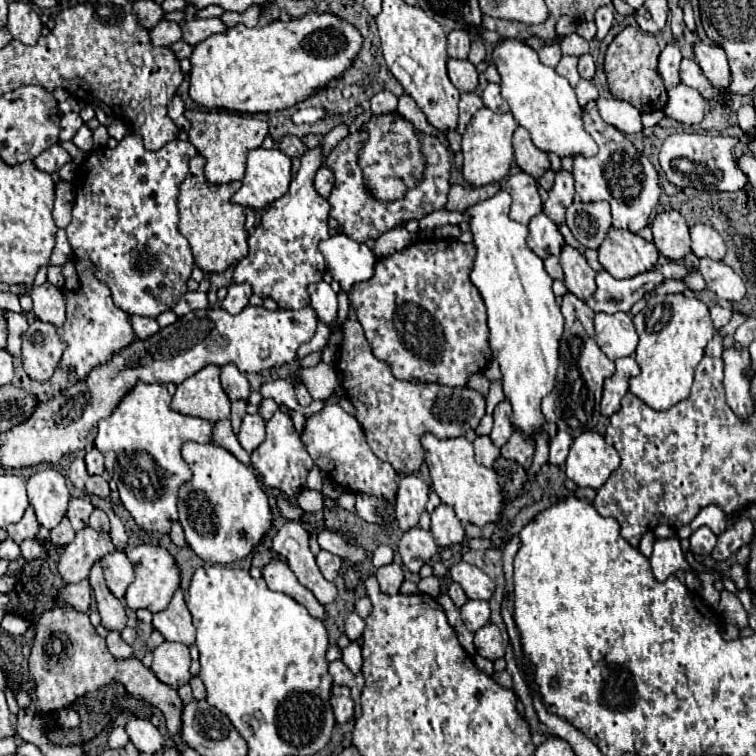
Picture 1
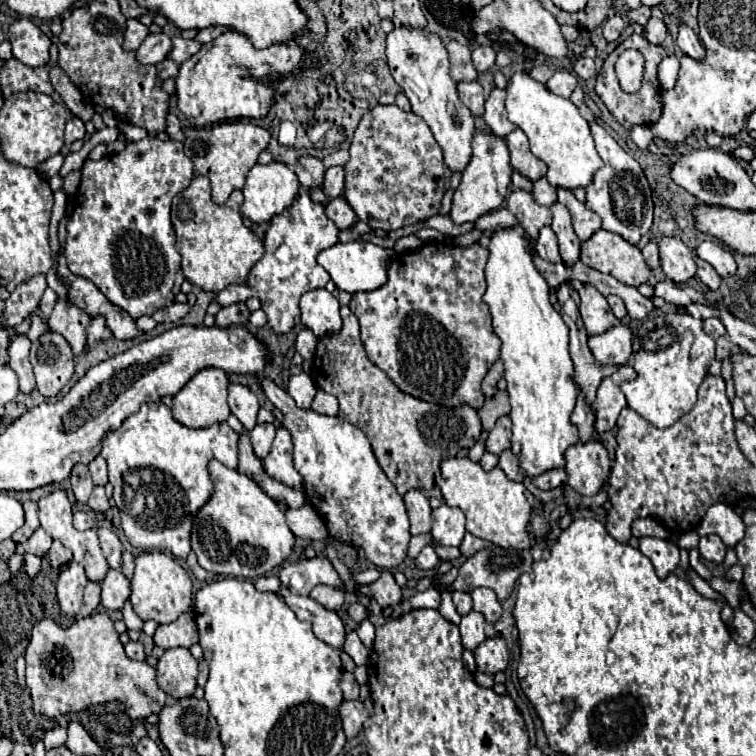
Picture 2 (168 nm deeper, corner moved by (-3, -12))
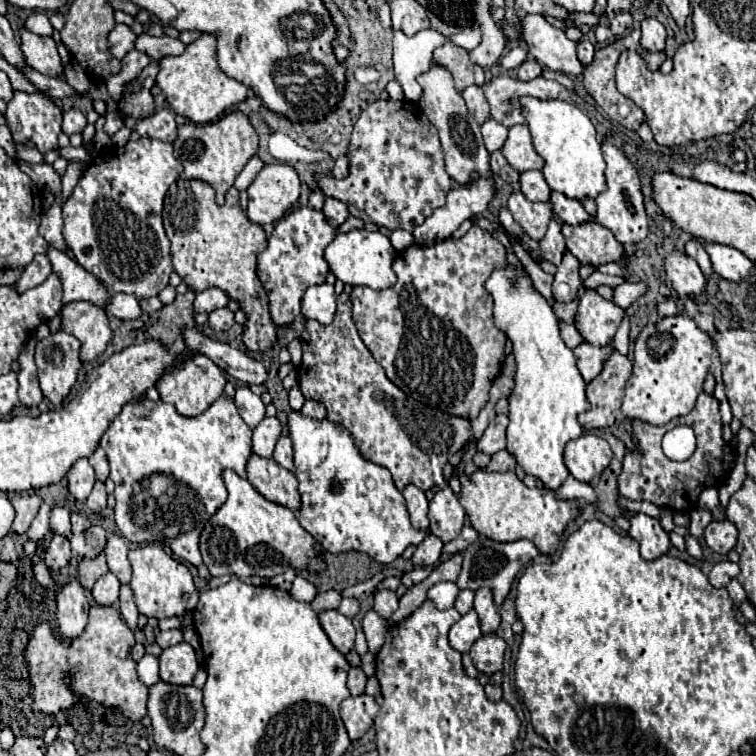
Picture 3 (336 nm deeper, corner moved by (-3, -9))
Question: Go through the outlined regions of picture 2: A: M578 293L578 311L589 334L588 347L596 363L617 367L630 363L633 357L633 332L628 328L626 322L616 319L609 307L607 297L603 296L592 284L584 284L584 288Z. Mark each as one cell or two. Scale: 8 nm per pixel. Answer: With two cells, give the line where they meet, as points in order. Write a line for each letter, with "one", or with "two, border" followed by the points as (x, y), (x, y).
A: two, border (621, 322), (605, 330), (589, 336)

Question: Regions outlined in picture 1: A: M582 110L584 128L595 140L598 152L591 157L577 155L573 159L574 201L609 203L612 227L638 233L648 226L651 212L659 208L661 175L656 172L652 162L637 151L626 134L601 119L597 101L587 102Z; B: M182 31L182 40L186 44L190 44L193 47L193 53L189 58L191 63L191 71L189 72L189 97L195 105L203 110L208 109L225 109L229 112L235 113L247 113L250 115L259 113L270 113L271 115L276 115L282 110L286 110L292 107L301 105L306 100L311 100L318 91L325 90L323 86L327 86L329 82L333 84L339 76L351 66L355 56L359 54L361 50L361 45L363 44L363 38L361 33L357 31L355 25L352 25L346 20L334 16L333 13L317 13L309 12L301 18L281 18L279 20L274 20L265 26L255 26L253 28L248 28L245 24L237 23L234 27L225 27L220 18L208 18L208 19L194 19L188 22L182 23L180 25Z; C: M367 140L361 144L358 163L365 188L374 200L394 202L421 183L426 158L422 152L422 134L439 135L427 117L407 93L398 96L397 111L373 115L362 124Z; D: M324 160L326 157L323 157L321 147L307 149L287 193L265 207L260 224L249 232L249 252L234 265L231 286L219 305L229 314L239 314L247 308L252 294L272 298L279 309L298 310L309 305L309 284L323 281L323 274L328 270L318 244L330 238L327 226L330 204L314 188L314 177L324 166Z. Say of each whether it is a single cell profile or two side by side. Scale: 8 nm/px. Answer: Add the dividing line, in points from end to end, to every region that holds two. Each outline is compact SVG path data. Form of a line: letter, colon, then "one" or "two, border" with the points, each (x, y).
A: one
B: two, border (227, 29), (205, 37), (193, 47)
C: two, border (396, 111), (406, 117), (422, 133)
D: two, border (232, 283), (246, 282), (250, 285), (252, 293)

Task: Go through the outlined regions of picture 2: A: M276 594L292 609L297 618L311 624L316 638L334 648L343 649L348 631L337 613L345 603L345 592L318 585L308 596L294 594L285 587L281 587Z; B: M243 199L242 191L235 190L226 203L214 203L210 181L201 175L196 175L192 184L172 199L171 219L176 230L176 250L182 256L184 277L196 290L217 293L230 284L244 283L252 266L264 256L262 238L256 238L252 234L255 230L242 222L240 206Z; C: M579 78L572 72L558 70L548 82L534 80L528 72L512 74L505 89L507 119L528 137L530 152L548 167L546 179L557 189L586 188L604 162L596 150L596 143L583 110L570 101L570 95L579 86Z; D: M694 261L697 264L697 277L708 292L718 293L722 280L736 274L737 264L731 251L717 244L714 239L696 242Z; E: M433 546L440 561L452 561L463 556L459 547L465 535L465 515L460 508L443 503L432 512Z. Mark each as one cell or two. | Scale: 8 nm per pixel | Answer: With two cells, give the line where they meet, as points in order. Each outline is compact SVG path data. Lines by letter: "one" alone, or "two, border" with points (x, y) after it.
A: two, border (309, 595), (327, 609), (337, 612)
B: one
C: two, border (545, 83), (550, 90), (569, 99)
D: two, border (695, 255), (705, 260), (722, 279)
E: two, border (434, 541), (440, 546), (458, 547)

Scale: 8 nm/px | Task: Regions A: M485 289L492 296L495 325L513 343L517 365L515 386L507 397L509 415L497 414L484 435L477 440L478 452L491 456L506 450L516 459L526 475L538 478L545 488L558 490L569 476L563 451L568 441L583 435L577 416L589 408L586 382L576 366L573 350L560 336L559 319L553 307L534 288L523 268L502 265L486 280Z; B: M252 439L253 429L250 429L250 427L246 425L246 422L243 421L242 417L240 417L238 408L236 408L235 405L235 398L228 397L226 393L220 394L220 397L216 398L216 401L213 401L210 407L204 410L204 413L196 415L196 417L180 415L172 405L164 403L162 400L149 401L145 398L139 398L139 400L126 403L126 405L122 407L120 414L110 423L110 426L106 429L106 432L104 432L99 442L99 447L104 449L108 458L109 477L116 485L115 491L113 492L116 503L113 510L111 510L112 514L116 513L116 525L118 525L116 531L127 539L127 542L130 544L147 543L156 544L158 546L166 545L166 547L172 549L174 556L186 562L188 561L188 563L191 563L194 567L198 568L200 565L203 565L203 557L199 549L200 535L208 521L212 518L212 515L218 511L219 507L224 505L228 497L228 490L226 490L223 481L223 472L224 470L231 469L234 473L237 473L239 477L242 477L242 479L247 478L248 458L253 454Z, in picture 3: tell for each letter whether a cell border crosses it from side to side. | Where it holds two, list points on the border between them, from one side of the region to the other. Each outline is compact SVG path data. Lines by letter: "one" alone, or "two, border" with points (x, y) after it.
A: two, border (507, 416), (508, 422), (505, 428), (506, 449)
B: one

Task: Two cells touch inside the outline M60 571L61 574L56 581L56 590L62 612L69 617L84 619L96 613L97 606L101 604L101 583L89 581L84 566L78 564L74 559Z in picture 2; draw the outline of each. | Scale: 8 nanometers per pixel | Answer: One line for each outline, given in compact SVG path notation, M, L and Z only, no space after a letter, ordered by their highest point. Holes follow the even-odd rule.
M73 559L60 571L56 581L58 604L69 617L79 618L84 589L89 582L84 566Z
M89 581L83 593L83 603L79 617L86 618L96 613L97 606L101 604L101 583Z

